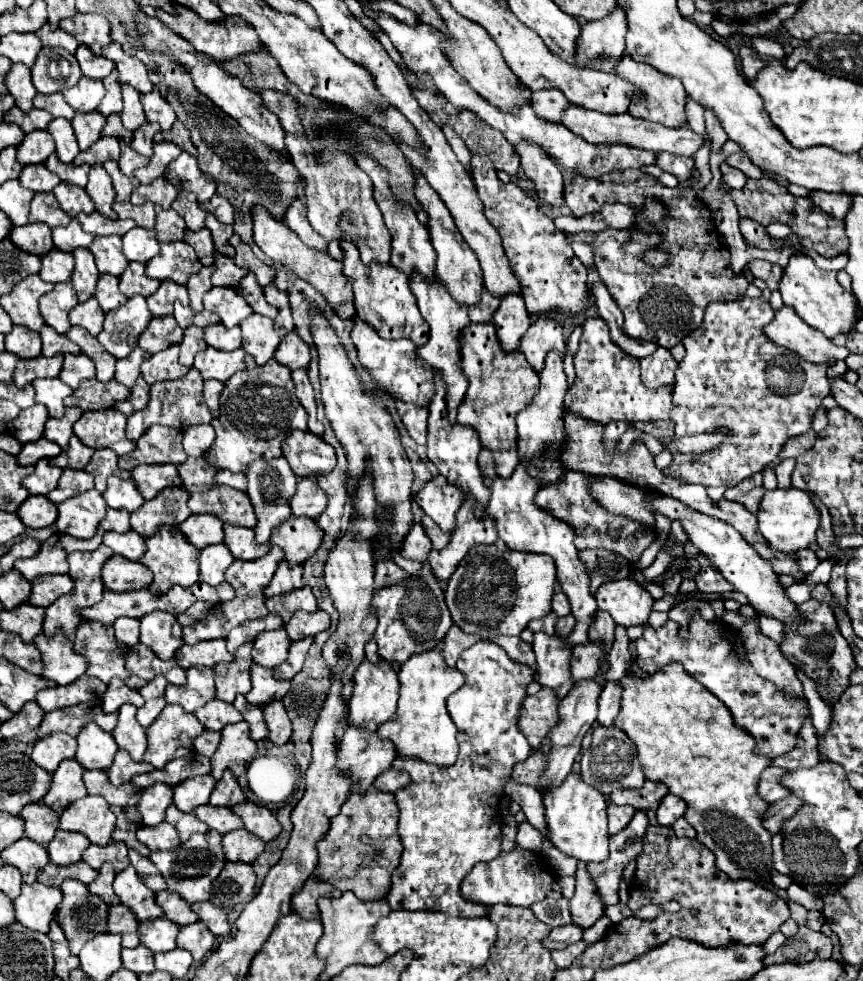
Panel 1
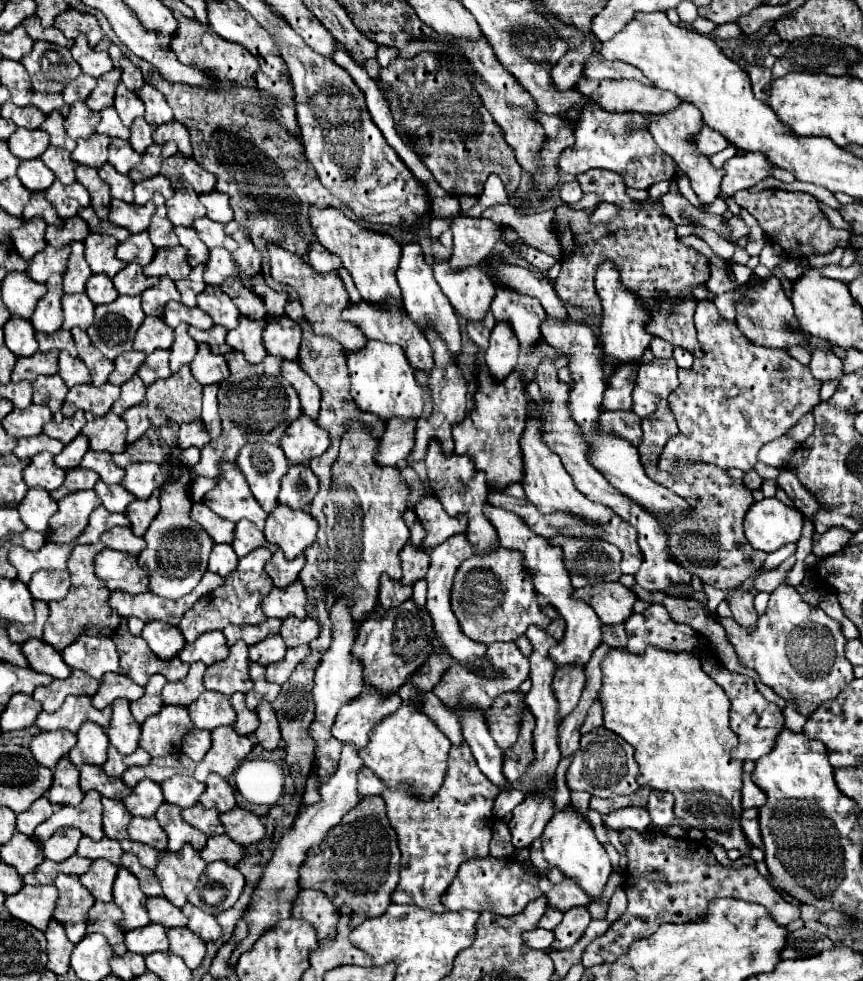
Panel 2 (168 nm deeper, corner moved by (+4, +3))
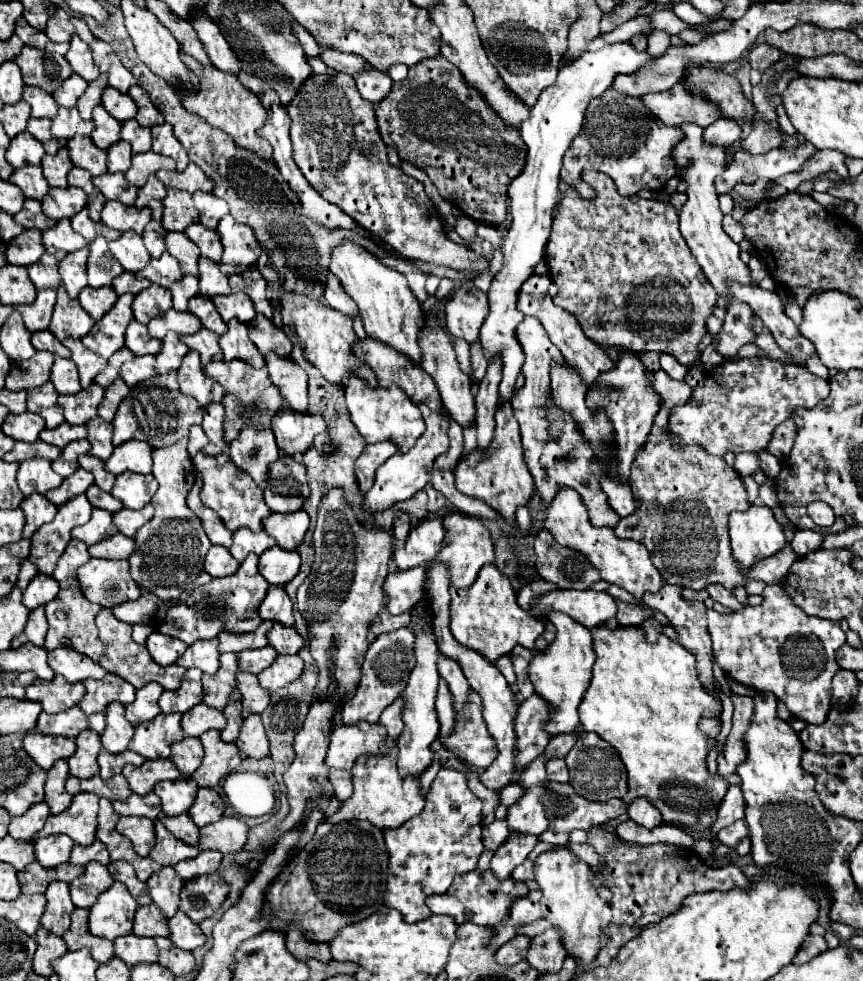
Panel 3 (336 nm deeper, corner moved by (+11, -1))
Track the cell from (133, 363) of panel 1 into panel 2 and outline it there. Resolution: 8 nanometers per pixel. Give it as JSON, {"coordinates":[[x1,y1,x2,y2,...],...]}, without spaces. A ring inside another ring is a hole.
{"coordinates":[[128,351,122,353,120,357,114,359,114,371,108,377,108,383,112,385,122,385,124,381,128,381,140,367,140,363,144,363,144,353,140,351]]}

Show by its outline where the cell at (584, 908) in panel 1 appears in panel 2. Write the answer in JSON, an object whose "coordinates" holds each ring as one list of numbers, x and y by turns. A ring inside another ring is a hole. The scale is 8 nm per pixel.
{"coordinates":[[572,907,570,911,566,911,562,923,554,929,556,941,552,943,550,951,566,949,566,947,574,945,582,937,588,923,590,923,590,913,586,907]]}

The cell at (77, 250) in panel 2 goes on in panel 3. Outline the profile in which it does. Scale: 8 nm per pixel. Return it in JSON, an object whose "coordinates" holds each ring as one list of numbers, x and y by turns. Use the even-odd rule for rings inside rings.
{"coordinates":[[79,249,73,253,67,253,63,261,59,263,61,281,69,293,69,297,77,297,83,287,87,287,87,275,85,275,85,263,87,263,89,249]]}

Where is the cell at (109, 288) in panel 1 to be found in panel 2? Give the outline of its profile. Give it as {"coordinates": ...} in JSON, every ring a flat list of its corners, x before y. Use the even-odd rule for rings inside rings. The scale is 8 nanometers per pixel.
{"coordinates":[[92,275,86,283,86,295,90,297,90,301,94,305,104,305,104,303,112,303,116,301,118,293,112,285,112,279,110,277,104,277,104,275]]}

